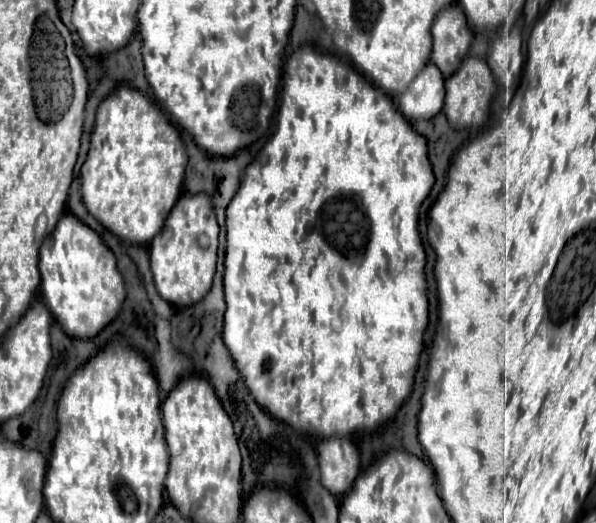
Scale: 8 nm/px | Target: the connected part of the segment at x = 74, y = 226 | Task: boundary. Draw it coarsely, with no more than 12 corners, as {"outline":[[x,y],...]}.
{"outline":[[74,215],[40,249],[42,301],[92,339],[126,297],[114,253]]}

